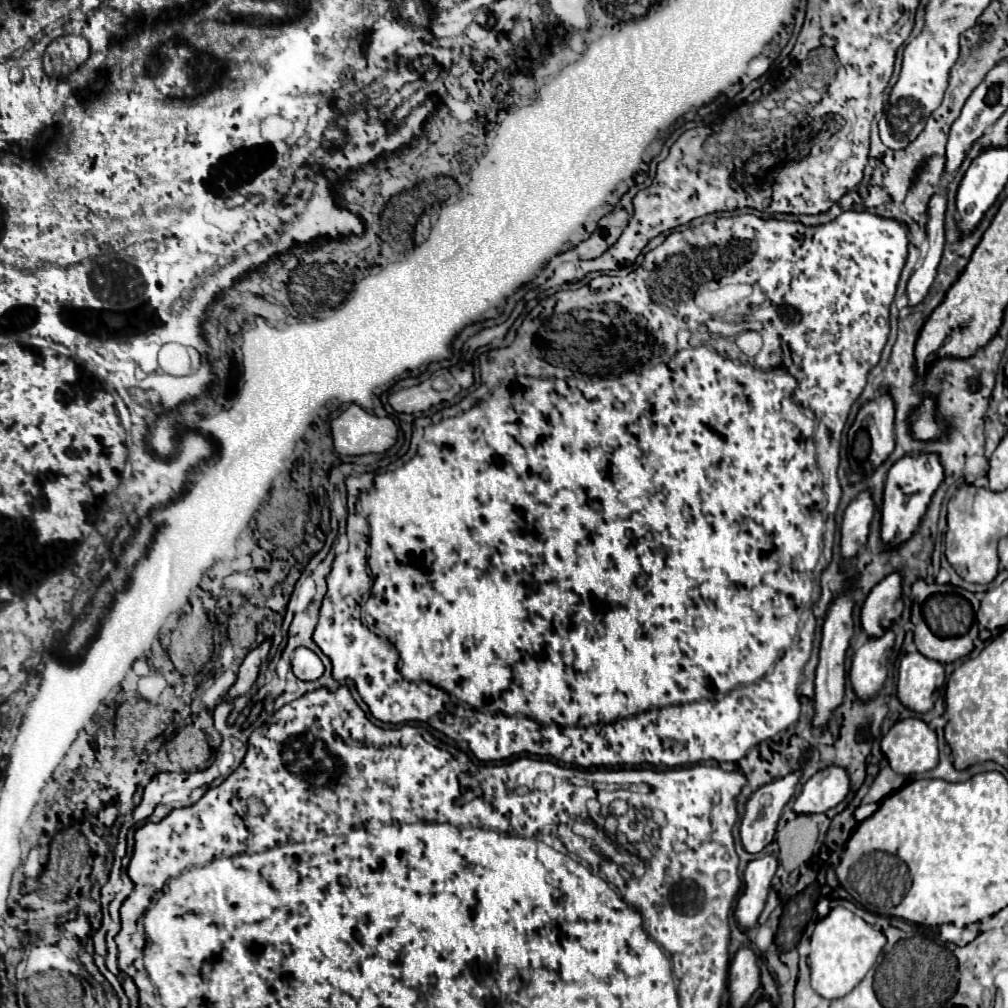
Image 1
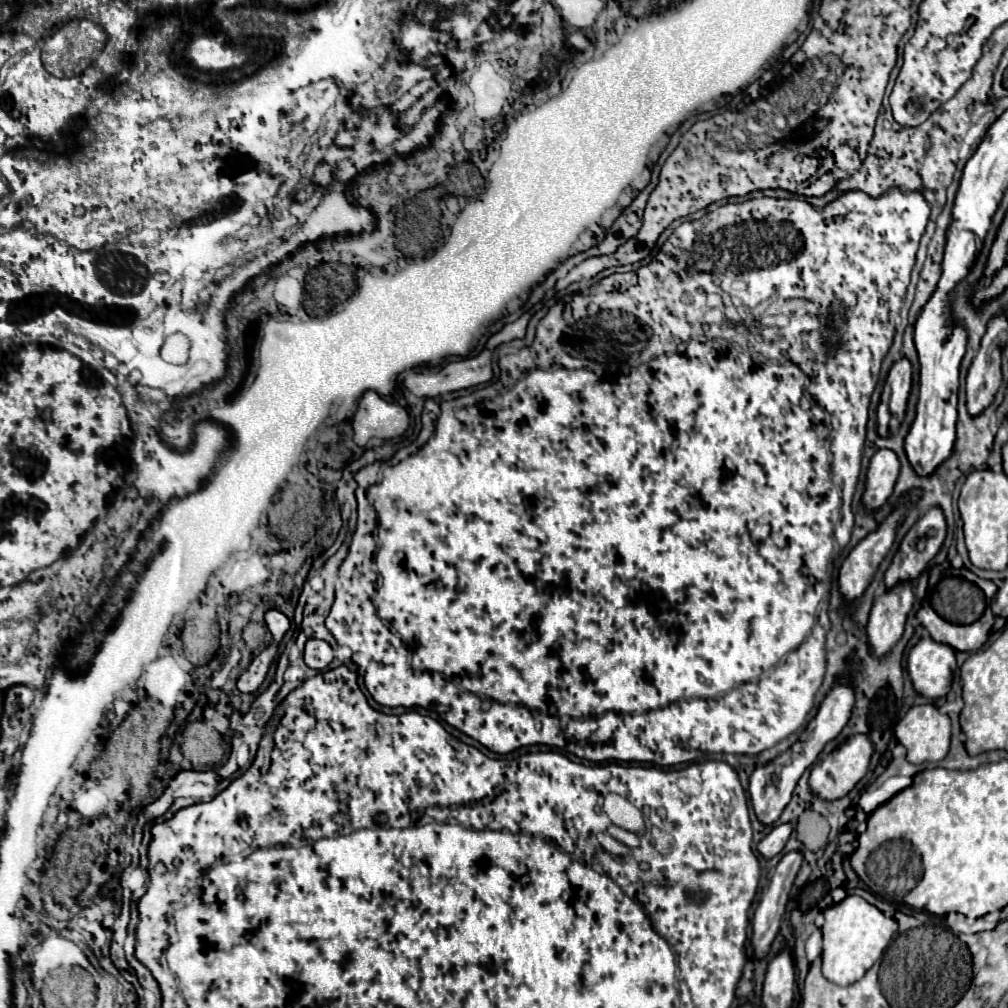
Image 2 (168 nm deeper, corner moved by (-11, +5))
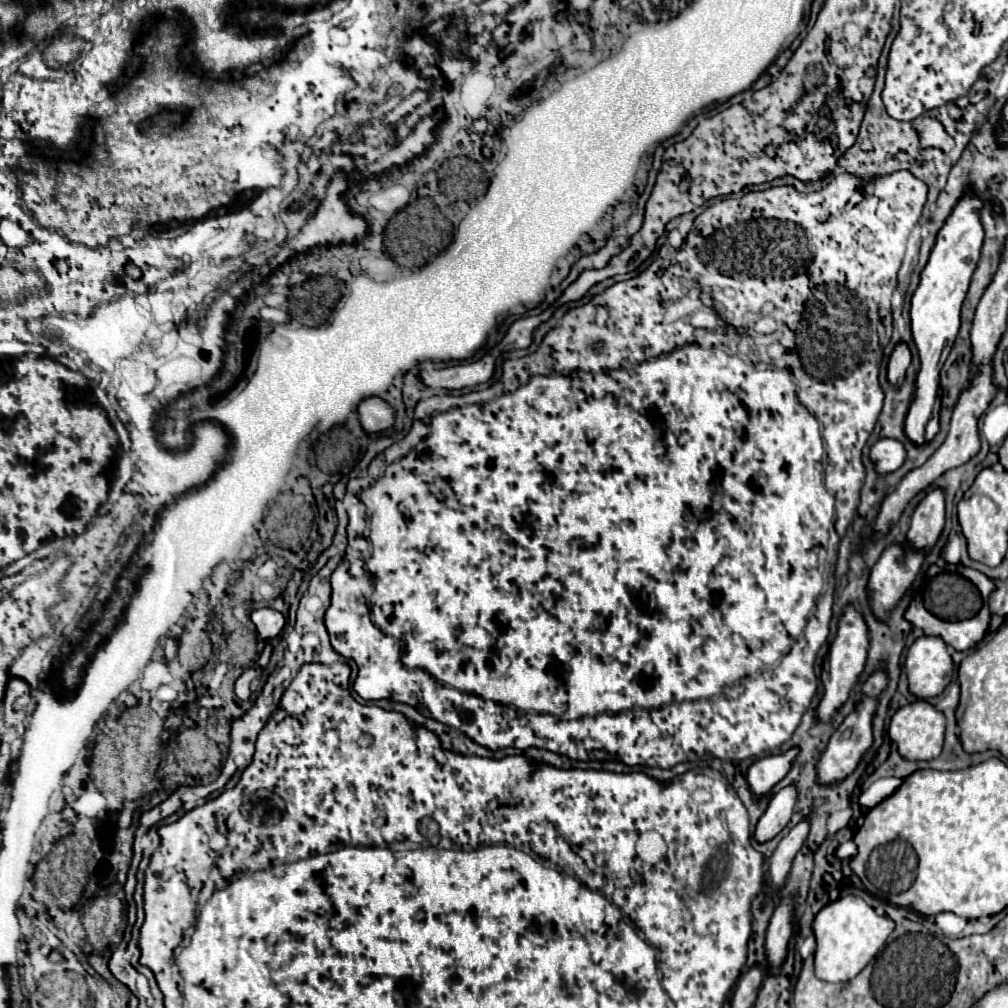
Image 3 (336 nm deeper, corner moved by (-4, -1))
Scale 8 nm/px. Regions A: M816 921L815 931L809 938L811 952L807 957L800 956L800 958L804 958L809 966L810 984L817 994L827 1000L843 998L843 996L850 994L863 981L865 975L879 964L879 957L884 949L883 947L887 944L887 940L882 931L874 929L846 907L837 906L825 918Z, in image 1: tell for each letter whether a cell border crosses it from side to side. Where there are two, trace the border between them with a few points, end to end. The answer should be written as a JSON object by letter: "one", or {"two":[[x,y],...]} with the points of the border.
{"A":"one"}

